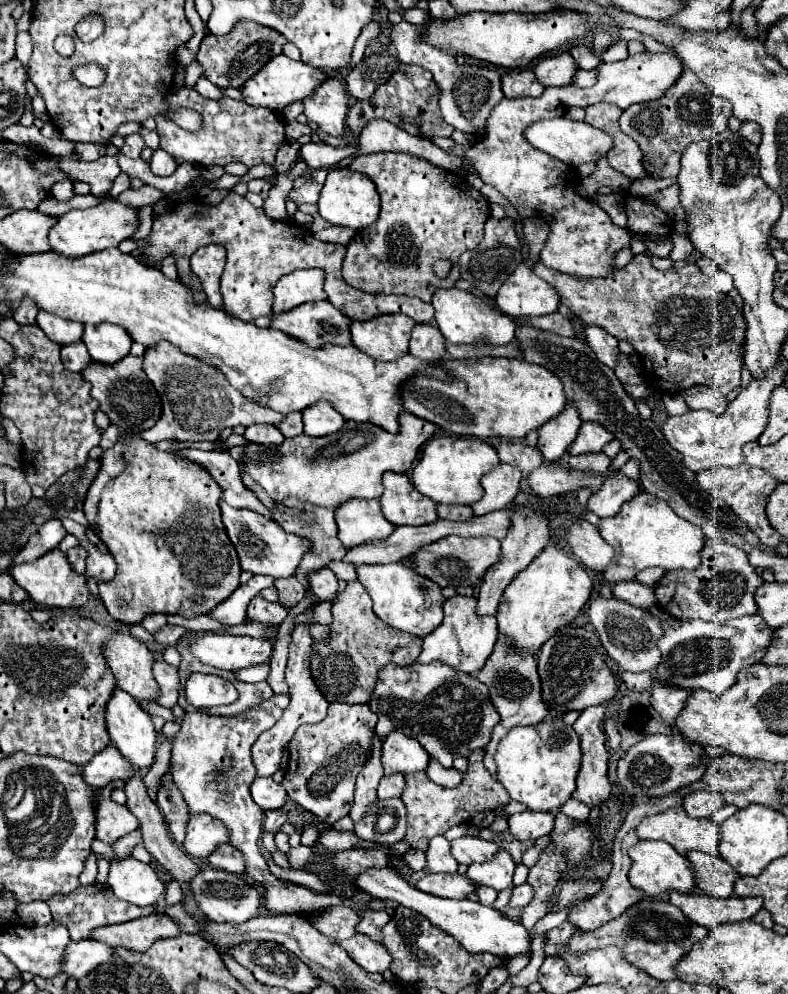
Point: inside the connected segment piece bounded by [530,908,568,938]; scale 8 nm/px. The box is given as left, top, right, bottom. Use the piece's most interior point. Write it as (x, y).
(554, 919)

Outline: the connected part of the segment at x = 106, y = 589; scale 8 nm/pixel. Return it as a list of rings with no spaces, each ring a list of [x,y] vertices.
[[[126,436],[124,444],[126,448],[120,454],[124,470],[110,478],[106,470],[100,468],[100,474],[94,478],[84,498],[84,514],[118,566],[114,580],[98,586],[100,598],[106,610],[122,624],[140,624],[144,616],[154,612],[178,614],[184,618],[206,614],[240,586],[238,578],[242,572],[220,516],[222,490],[196,462],[184,462],[176,458],[176,454],[160,452],[154,444],[138,436]]]

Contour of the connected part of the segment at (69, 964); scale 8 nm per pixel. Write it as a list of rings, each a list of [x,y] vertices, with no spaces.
[[[80,940],[70,942],[68,950],[64,952],[64,974],[70,978],[84,978],[92,972],[98,964],[112,960],[112,948],[96,942],[96,940]]]

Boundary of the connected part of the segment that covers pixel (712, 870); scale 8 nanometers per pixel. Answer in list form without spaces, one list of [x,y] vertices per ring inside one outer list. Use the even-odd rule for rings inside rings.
[[[688,852],[686,858],[694,864],[696,886],[716,898],[728,898],[732,894],[734,882],[740,874],[724,858],[710,856],[704,852]]]

